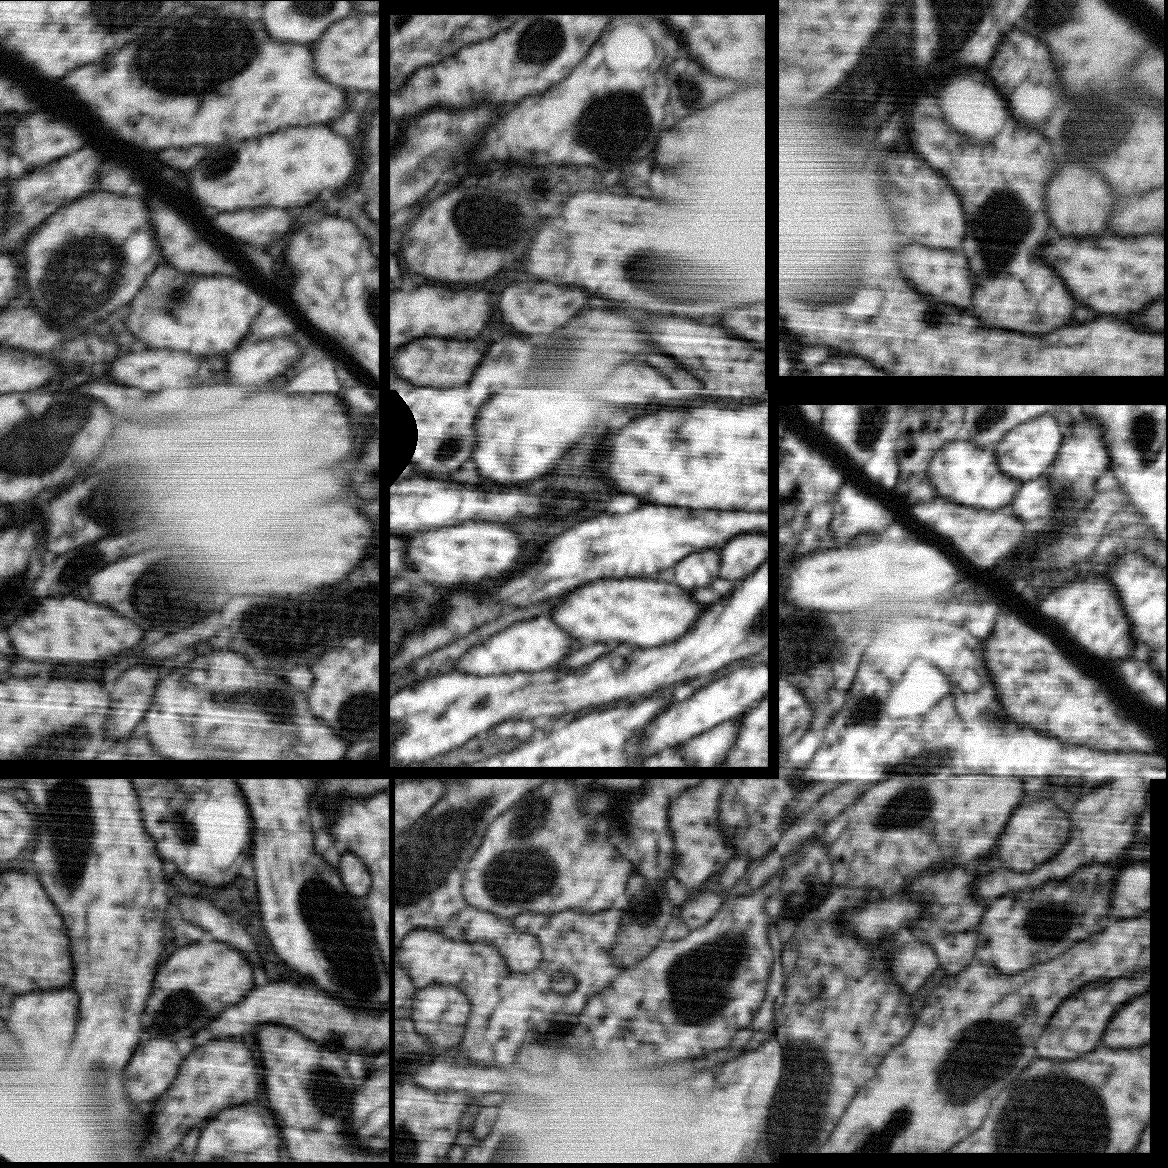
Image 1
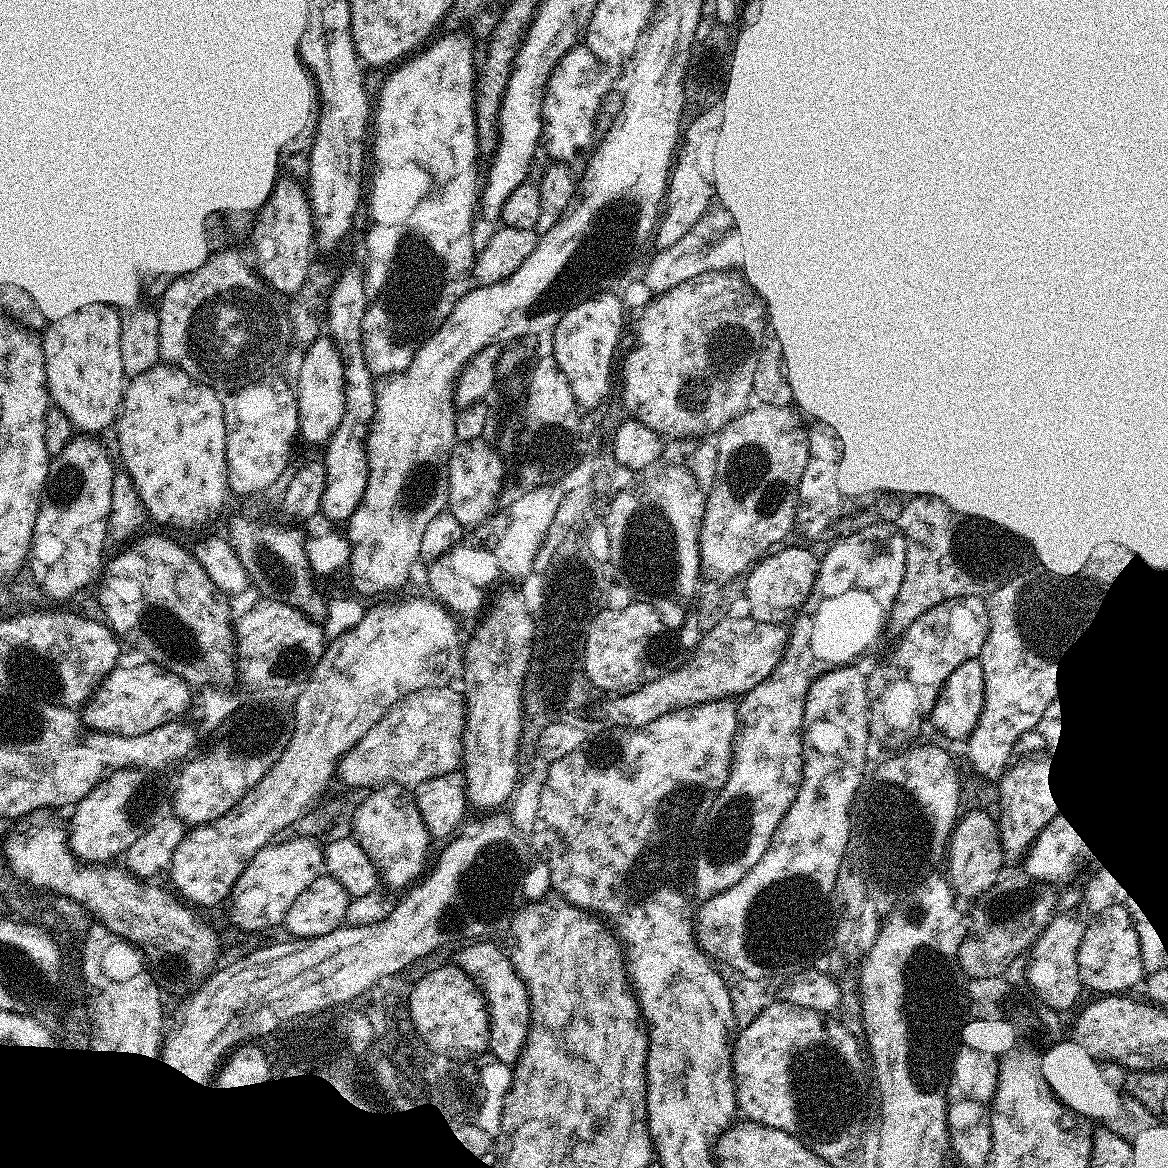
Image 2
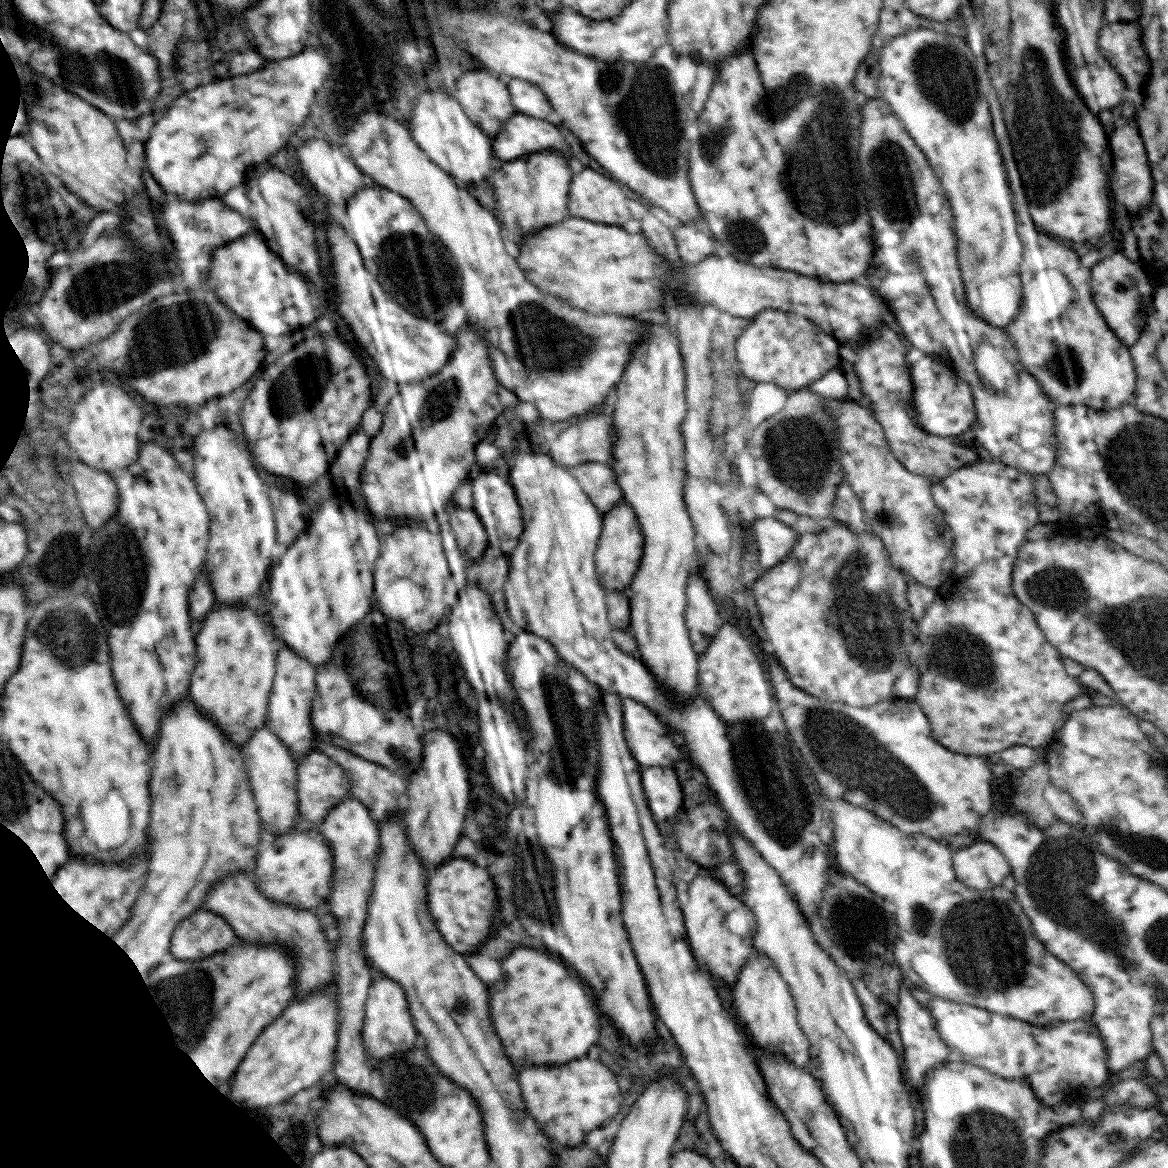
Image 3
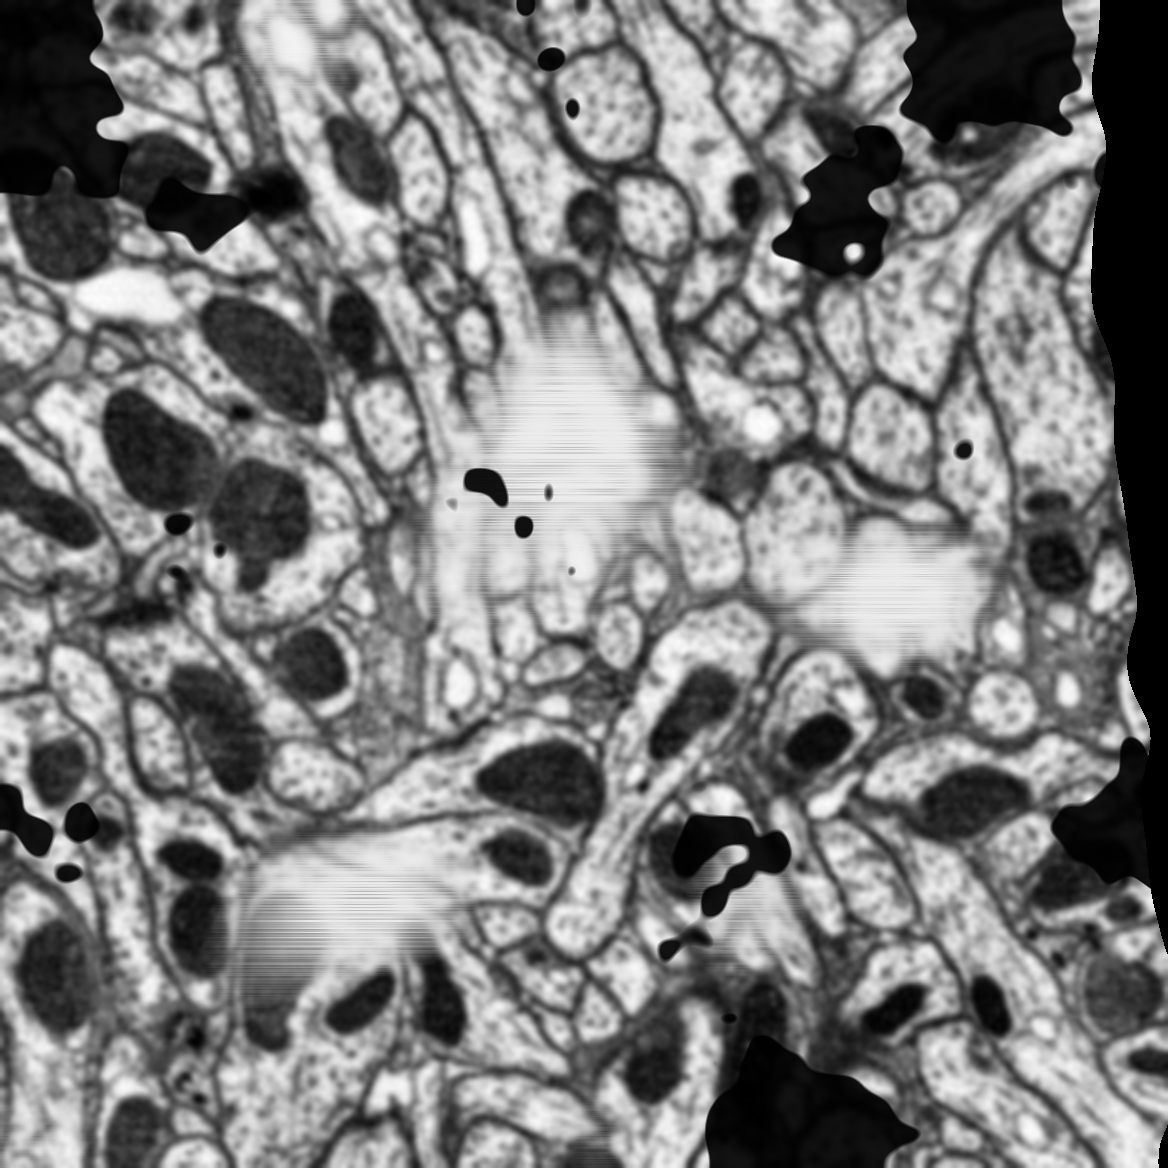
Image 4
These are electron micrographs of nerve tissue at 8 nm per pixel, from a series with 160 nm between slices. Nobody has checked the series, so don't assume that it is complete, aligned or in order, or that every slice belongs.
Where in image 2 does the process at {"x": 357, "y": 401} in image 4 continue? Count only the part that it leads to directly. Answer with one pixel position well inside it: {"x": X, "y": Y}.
{"x": 584, "y": 342}

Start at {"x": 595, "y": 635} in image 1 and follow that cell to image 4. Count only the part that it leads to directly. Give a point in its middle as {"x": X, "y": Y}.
{"x": 423, "y": 175}

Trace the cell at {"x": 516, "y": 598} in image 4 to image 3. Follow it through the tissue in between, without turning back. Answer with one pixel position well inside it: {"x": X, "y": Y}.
{"x": 597, "y": 481}

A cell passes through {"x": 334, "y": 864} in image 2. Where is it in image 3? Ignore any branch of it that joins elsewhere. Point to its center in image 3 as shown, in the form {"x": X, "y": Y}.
{"x": 521, "y": 135}

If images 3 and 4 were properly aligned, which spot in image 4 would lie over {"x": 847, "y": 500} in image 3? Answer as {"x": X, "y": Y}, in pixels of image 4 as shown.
{"x": 264, "y": 620}

